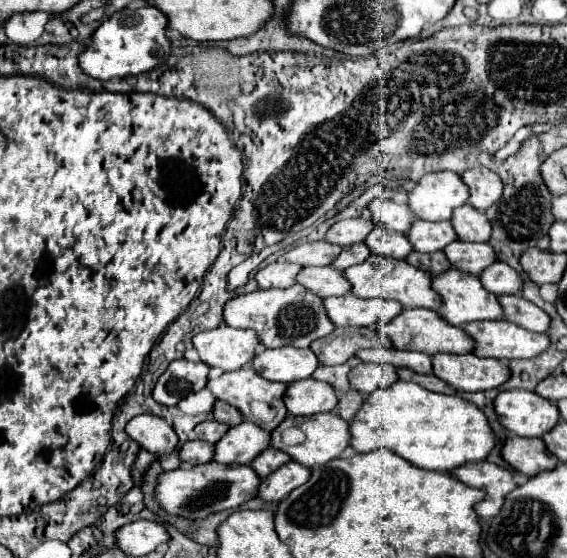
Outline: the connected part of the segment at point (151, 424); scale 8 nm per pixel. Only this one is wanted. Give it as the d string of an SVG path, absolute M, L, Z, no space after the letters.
M140 414L126 426L126 434L138 442L138 446L154 456L166 456L178 446L174 428L160 416Z

